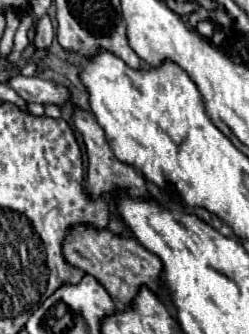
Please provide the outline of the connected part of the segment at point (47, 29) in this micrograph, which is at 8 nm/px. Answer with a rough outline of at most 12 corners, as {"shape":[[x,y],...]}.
{"shape":[[48,17],[36,29],[36,47],[50,49],[54,39]]}

